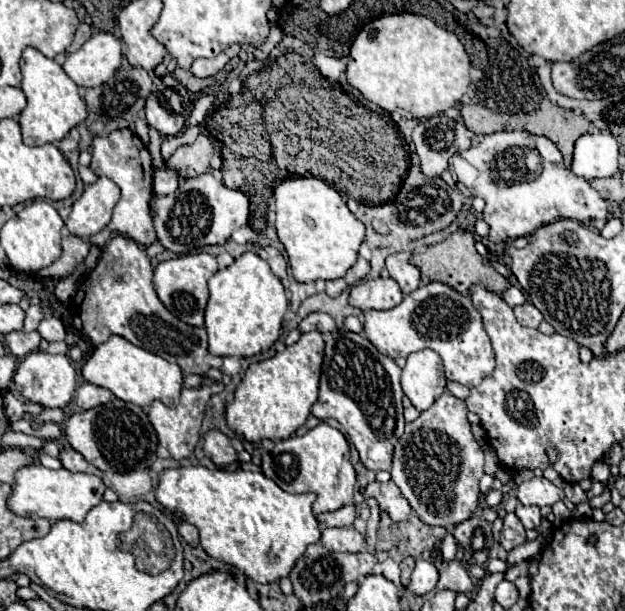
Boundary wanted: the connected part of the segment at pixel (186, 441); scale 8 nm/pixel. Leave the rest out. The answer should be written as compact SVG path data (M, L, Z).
M221 382L213 383L211 386L200 386L200 388L182 388L180 404L174 406L174 408L162 404L160 400L152 402L152 406L148 410L150 422L152 422L152 426L154 426L156 434L158 434L158 442L170 452L172 458L182 460L196 448L196 444L200 440L200 424L202 424L206 402L210 400L212 394L221 392L223 389L224 384Z

